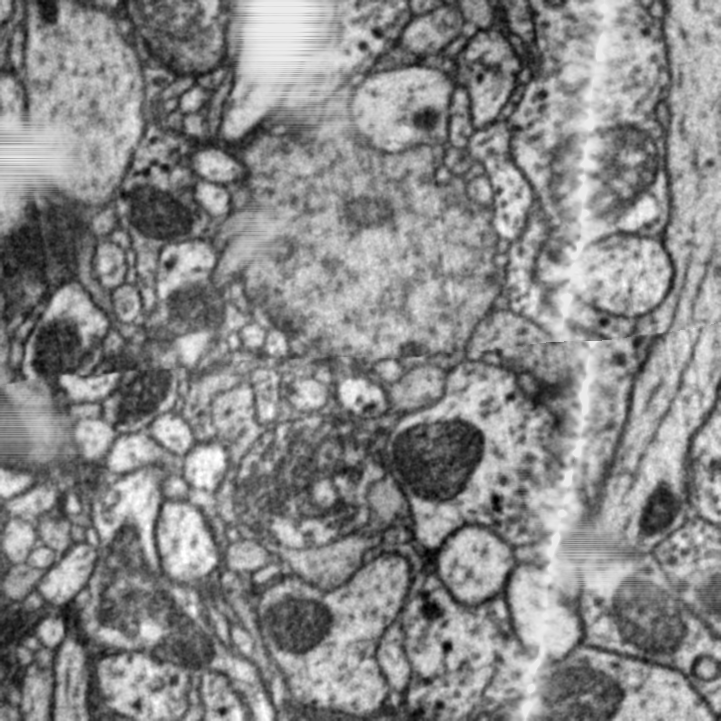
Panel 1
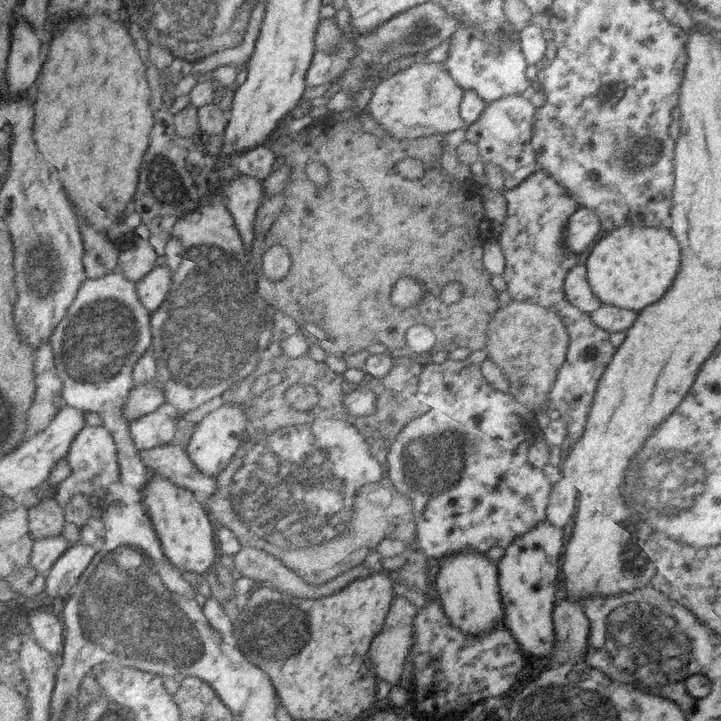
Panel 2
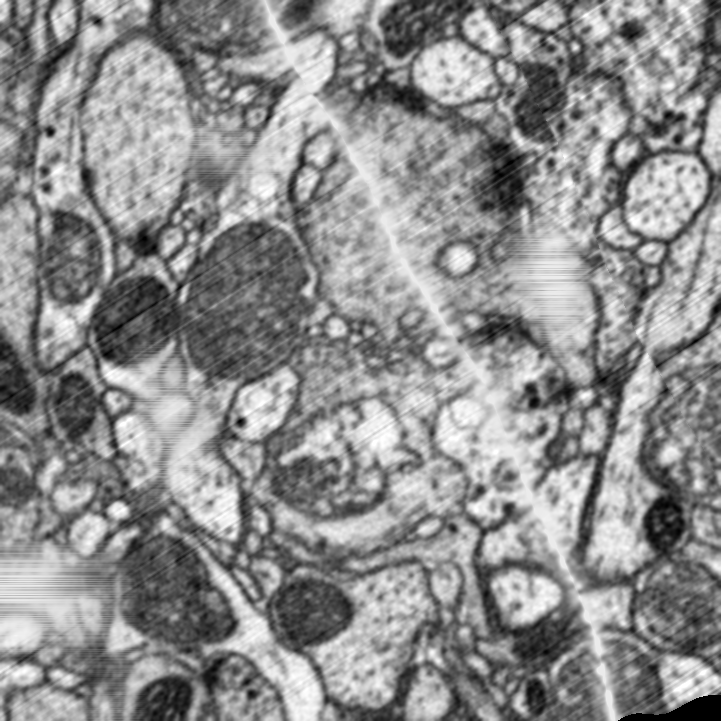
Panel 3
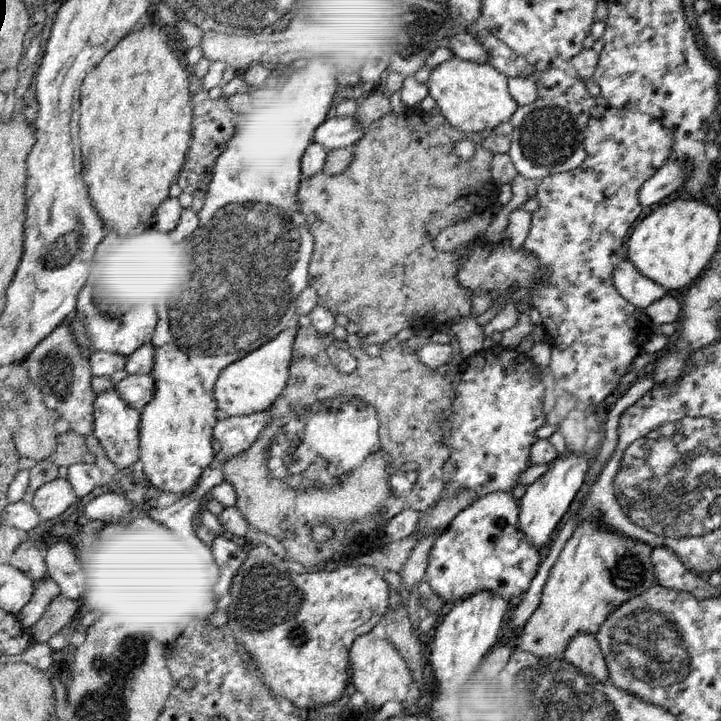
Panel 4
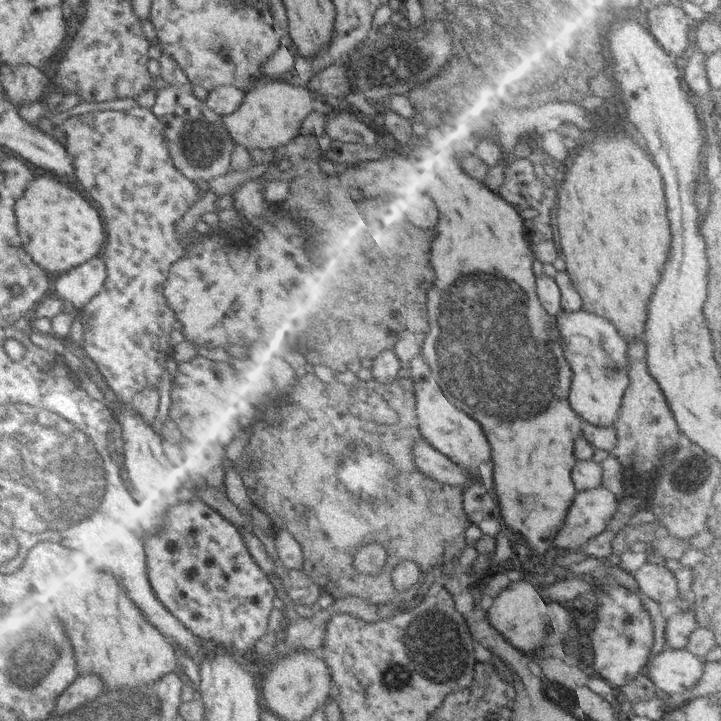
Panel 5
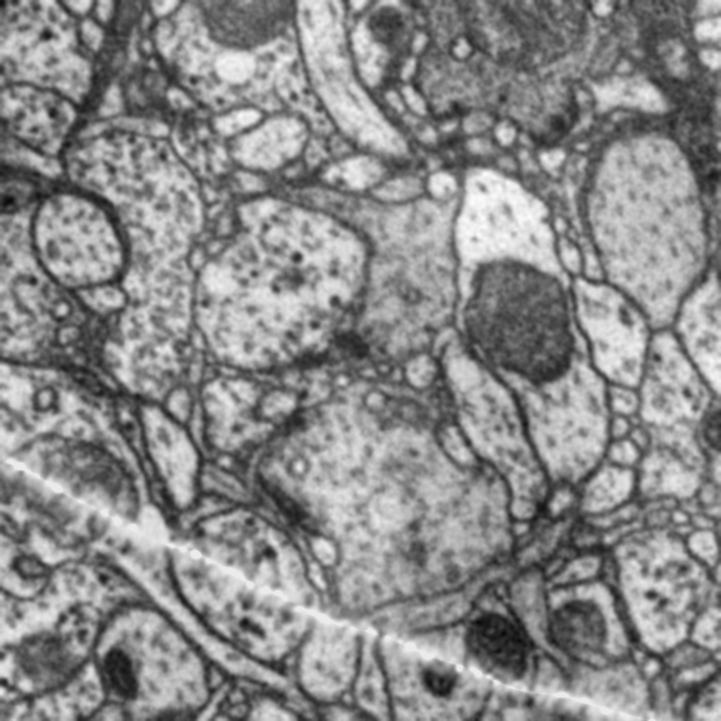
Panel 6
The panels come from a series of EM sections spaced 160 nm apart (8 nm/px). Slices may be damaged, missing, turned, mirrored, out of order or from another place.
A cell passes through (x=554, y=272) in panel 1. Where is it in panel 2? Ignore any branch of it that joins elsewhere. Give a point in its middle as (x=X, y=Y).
(x=583, y=229)

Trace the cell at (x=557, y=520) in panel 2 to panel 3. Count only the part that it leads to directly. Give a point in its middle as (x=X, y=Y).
(x=594, y=438)

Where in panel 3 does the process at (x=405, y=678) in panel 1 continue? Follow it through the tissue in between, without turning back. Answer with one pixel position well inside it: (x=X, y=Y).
(x=447, y=581)

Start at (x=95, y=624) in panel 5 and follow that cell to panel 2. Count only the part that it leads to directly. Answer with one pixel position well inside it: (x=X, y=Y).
(x=717, y=217)

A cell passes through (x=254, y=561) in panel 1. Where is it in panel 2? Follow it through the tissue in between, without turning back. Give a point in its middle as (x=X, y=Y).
(x=253, y=563)

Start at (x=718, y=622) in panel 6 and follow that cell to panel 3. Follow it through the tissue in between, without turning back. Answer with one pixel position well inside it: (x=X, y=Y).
(x=19, y=635)

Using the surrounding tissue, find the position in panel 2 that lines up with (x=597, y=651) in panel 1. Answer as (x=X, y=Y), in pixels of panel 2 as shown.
(x=589, y=667)

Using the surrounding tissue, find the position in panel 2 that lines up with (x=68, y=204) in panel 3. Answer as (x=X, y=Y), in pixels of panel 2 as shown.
(x=40, y=220)

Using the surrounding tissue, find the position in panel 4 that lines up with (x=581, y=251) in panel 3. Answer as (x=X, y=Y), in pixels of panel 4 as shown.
(x=577, y=276)

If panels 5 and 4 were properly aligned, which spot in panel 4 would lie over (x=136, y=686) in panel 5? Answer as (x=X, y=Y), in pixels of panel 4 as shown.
(x=546, y=672)

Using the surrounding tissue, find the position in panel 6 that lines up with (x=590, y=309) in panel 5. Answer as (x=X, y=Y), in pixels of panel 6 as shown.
(x=615, y=276)

